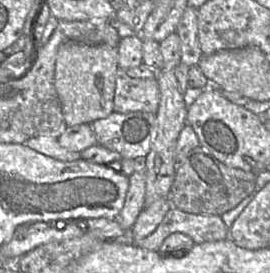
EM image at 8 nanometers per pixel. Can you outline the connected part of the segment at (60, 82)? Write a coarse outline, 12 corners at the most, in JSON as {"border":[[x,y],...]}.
{"border":[[62,43],[54,87],[68,127],[113,112],[118,49]]}

